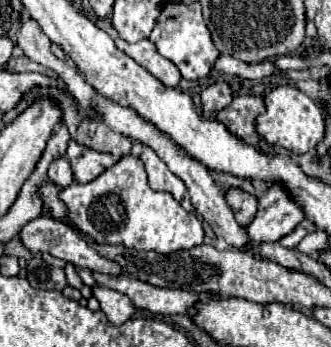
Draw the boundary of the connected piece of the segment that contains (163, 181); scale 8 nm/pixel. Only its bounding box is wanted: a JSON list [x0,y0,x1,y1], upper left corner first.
[141,146,193,212]

